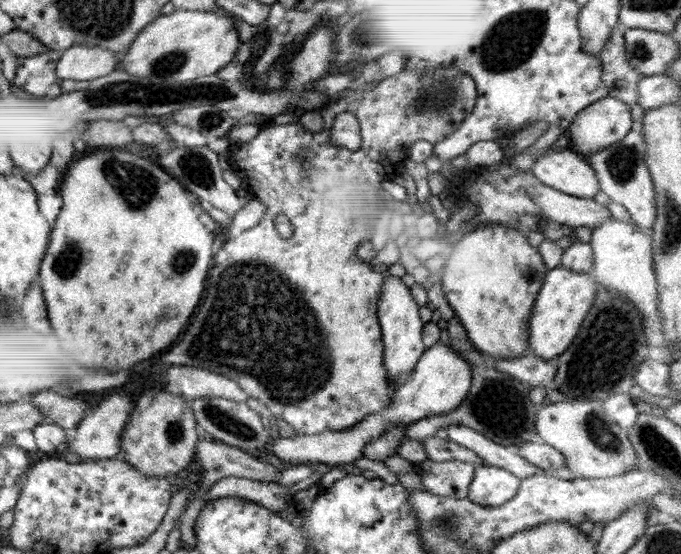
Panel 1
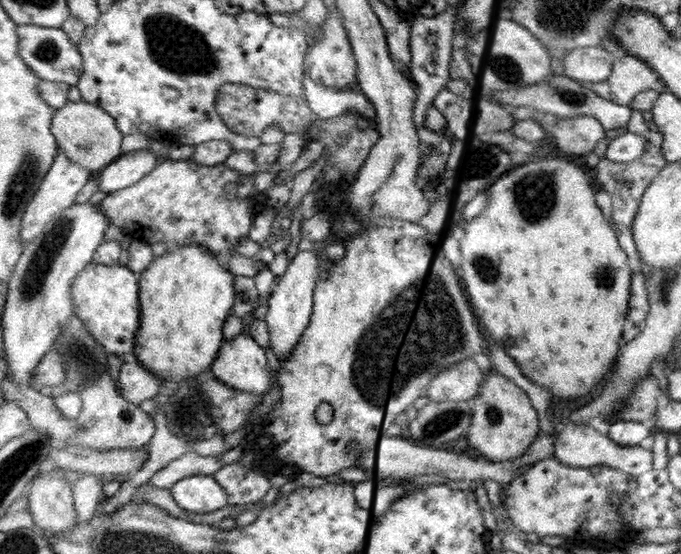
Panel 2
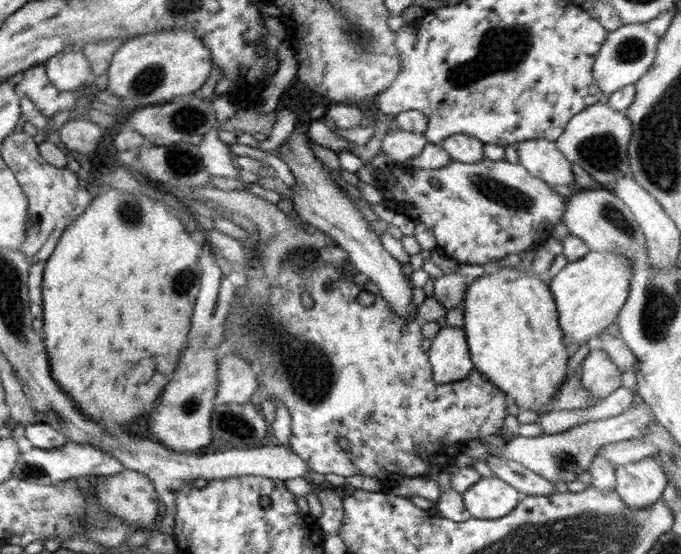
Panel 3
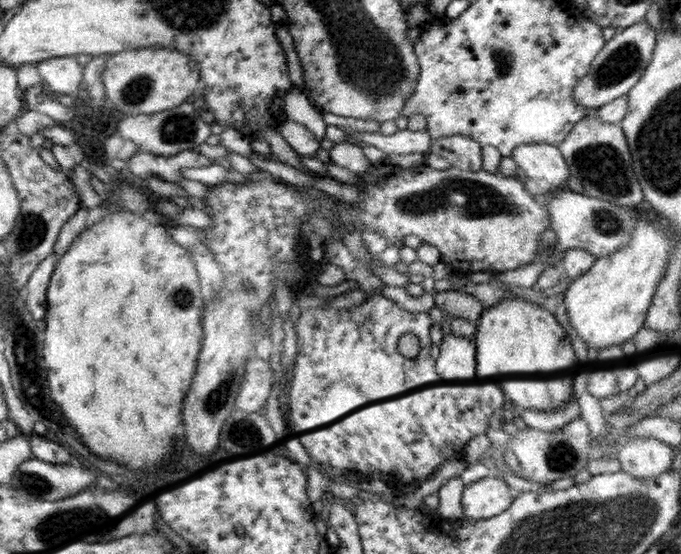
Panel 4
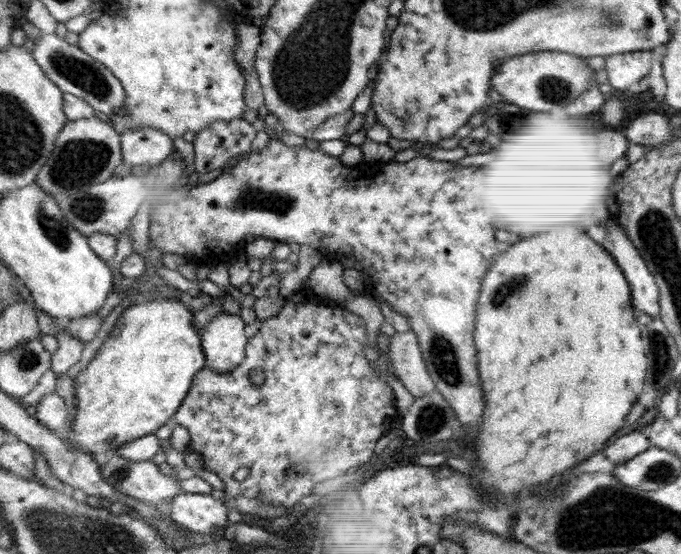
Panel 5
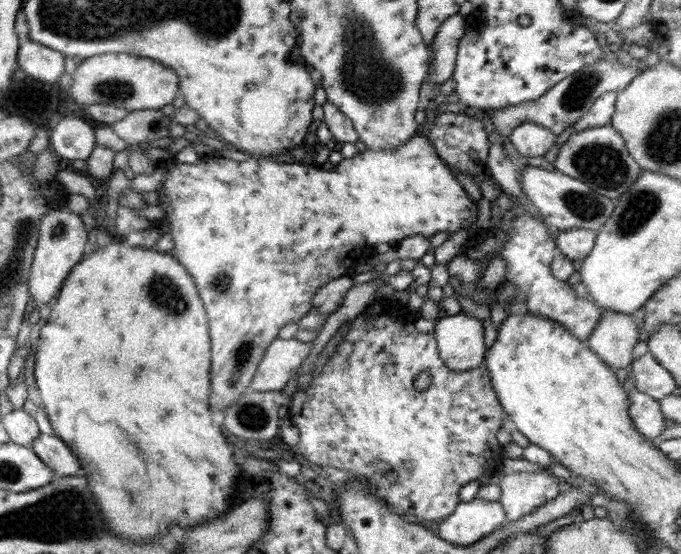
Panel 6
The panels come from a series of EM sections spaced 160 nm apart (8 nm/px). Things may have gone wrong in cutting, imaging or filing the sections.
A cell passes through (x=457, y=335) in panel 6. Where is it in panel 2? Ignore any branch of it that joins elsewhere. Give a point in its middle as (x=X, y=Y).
(x=241, y=365)

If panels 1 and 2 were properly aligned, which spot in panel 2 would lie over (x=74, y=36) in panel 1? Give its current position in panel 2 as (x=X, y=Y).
(x=592, y=33)

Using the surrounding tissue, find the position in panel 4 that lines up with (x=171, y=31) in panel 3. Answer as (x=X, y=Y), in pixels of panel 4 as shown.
(x=172, y=35)

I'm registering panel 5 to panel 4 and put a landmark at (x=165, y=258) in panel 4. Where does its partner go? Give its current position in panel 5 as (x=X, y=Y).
(x=517, y=251)

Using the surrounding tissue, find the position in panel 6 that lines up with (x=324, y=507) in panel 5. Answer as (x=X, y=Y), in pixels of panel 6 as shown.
(x=356, y=507)

